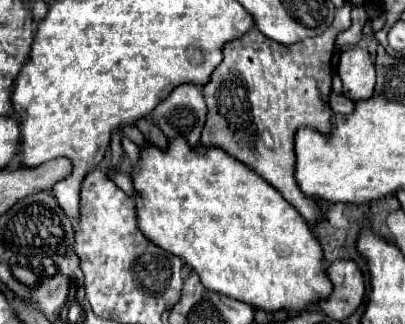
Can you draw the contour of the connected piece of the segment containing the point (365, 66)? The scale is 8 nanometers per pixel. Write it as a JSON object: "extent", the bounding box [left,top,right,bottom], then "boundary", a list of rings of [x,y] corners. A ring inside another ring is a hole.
{"extent":[338,47,374,101],"boundary":[[[348,47],[338,61],[338,75],[344,83],[344,95],[352,101],[368,99],[374,91],[374,63],[362,47]]]}

